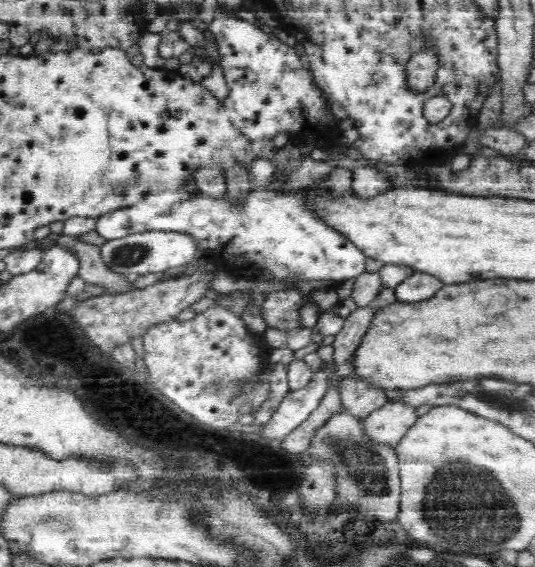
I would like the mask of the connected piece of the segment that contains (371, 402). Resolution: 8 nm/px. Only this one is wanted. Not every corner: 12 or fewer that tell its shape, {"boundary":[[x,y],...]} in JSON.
{"boundary":[[361,376],[340,383],[345,411],[359,421],[389,401]]}

